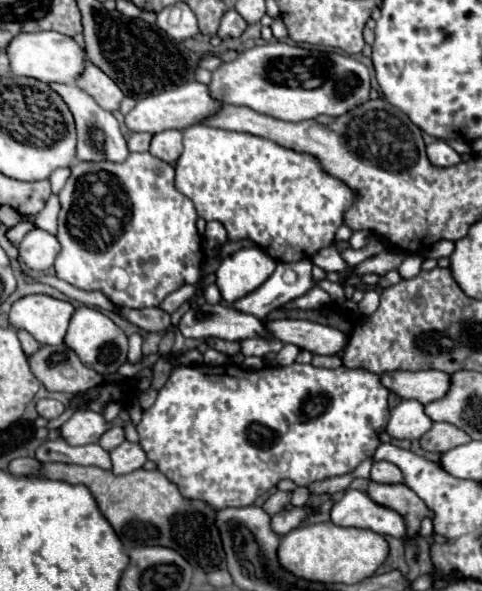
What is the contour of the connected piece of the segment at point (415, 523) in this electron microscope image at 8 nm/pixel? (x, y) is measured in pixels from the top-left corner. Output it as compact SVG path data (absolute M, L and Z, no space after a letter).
M369 482L367 494L377 502L383 504L407 520L407 538L413 538L419 532L423 518L433 518L433 512L425 506L425 502L407 486L407 484L377 484Z

